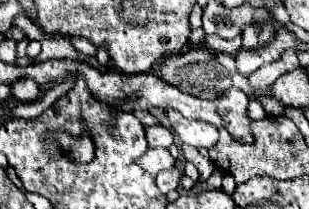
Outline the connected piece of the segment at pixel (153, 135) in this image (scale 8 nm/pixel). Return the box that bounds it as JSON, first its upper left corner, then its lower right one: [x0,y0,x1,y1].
[147,125,173,149]

